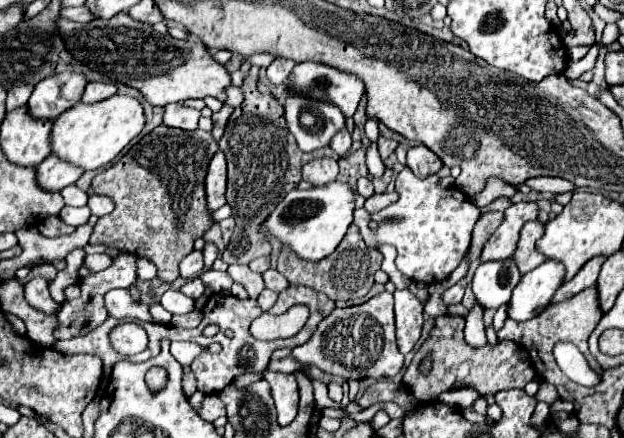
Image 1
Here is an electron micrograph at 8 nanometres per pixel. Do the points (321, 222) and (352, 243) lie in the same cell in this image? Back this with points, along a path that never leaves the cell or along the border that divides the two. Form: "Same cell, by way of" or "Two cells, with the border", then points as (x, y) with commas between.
Two cells, with the border (312, 264), (325, 260), (326, 257), (335, 252), (345, 237), (348, 227), (353, 222)

